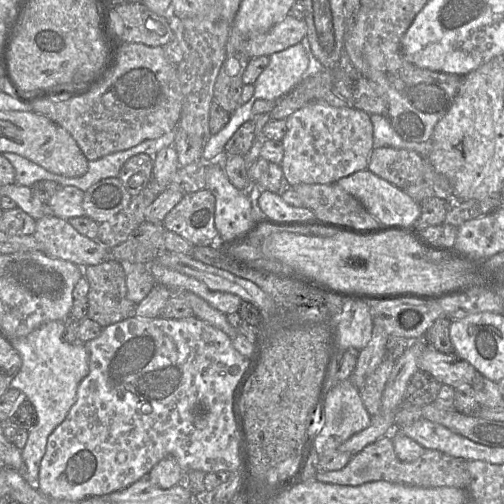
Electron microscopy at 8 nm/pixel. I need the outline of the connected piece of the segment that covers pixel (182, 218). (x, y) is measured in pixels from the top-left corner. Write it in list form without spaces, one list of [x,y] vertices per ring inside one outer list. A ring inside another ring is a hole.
[[[208,189],[185,194],[165,216],[163,226],[194,246],[215,245],[218,242],[215,204],[215,197]]]

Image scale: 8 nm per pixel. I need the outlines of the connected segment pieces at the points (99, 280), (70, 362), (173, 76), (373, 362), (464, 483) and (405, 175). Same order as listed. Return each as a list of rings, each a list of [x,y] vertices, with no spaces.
[[[106,260],[81,268],[89,283],[87,318],[102,328],[134,316],[137,304],[127,297],[125,266]]]
[[[64,320],[50,321],[27,336],[10,339],[12,346],[21,356],[22,365],[9,388],[25,394],[37,413],[37,423],[27,431],[28,440],[21,451],[25,465],[24,478],[36,489],[48,437],[66,418],[76,401],[79,384],[89,373],[89,355],[85,345],[80,342],[66,342],[63,338],[64,327]]]
[[[124,42],[116,43],[111,68],[87,92],[66,100],[44,98],[30,105],[32,105],[31,111],[48,117],[67,130],[87,160],[93,161],[108,154],[132,148],[144,140],[159,138],[174,130],[180,120],[182,90],[177,74],[177,65],[167,60],[162,46]]]
[[[373,326],[369,343],[358,352],[357,361],[350,380],[360,391],[367,378],[385,359],[385,347],[388,335],[380,326]]]
[[[390,434],[367,445],[352,456],[349,463],[342,469],[330,472],[317,471],[315,481],[344,486],[359,486],[372,481],[388,481],[422,488],[457,487],[466,489],[470,483],[470,474],[466,461],[433,449],[425,449],[423,454],[413,462],[403,462],[396,456]]]
[[[374,148],[366,170],[405,191],[423,182],[423,157],[412,150]]]

